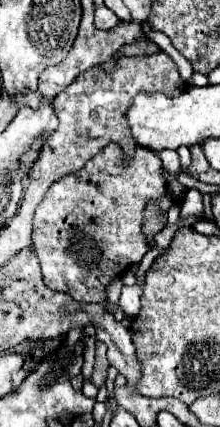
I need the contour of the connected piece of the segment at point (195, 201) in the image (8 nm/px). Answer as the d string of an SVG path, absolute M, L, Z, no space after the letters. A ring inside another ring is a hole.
M188 189L180 212L180 219L187 218L192 215L201 215L204 212L202 195L197 189Z

